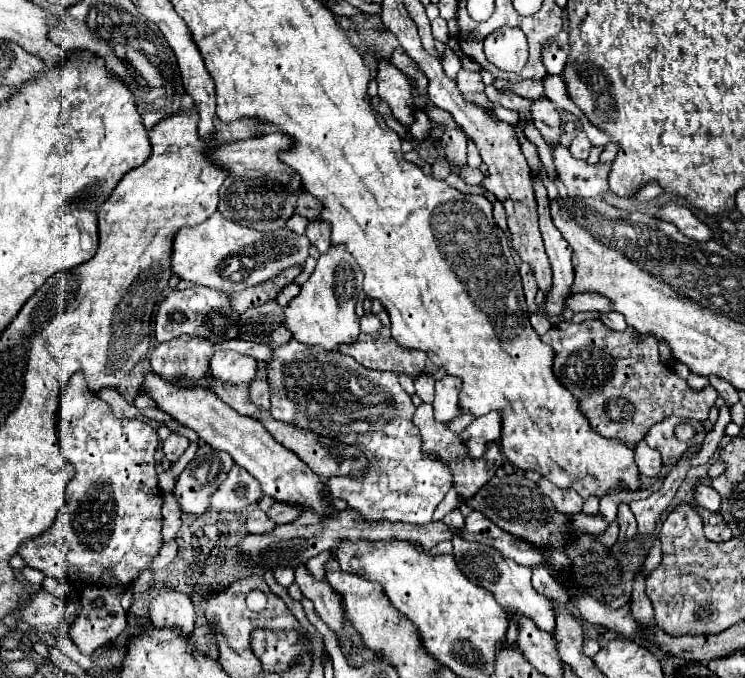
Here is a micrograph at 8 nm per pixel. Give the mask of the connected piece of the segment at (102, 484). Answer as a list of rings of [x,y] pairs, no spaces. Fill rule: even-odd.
[[[79,372],[63,390],[61,428],[63,452],[77,470],[63,508],[69,514],[59,512],[51,528],[19,546],[19,554],[27,566],[77,588],[81,612],[71,624],[71,640],[81,654],[91,656],[97,648],[115,642],[125,630],[127,616],[119,604],[121,594],[151,568],[163,544],[163,496],[155,472],[159,436],[153,426],[139,418],[117,420],[101,398],[91,396]],[[97,596],[105,598],[103,608],[91,608],[91,600]]]

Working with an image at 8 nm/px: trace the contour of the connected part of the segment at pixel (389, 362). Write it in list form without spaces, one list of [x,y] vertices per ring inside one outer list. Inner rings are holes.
[[[373,300],[373,306],[371,306],[371,312],[381,320],[381,330],[379,332],[373,332],[373,334],[359,334],[357,342],[353,344],[347,344],[347,346],[341,346],[339,352],[355,358],[359,364],[371,368],[371,370],[387,370],[387,372],[395,372],[395,374],[407,374],[411,378],[417,378],[419,374],[423,374],[425,370],[425,364],[427,364],[427,354],[425,352],[419,352],[419,350],[409,350],[409,348],[403,348],[399,346],[393,338],[391,338],[391,332],[389,332],[389,318],[387,318],[387,312],[383,310],[383,306],[379,302]]]

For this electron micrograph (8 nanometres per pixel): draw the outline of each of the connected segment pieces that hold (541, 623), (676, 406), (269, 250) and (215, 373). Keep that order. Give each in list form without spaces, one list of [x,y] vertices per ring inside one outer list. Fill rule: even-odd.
[[[459,536],[453,538],[453,548],[455,548],[453,556],[455,556],[455,562],[461,568],[461,572],[471,582],[477,582],[477,586],[489,590],[497,598],[497,602],[507,610],[507,614],[531,618],[539,630],[549,632],[549,634],[555,632],[555,608],[545,596],[539,596],[533,590],[531,568],[519,566],[515,560],[505,558],[503,554],[499,554],[499,550],[495,550],[491,546],[483,546],[477,542],[465,542]]]
[[[567,320],[557,322],[541,340],[549,346],[555,346],[555,362],[553,372],[559,378],[559,382],[579,400],[581,412],[589,418],[595,432],[599,432],[605,438],[623,440],[629,446],[635,446],[645,438],[649,428],[657,422],[663,422],[669,416],[679,416],[687,420],[699,420],[705,422],[711,406],[715,404],[717,392],[713,386],[695,392],[687,386],[685,380],[681,380],[673,370],[669,370],[659,360],[659,350],[655,344],[655,338],[647,338],[641,342],[633,340],[631,328],[623,332],[615,332],[607,328],[601,320],[585,320],[581,324],[573,324]]]
[[[215,212],[201,226],[181,228],[177,232],[173,244],[173,272],[193,284],[233,294],[267,282],[287,268],[303,266],[309,256],[309,248],[309,238],[295,234],[289,228],[263,234],[247,226],[227,222],[219,212]]]
[[[215,352],[209,360],[211,376],[225,384],[251,382],[257,372],[257,360],[237,352]]]

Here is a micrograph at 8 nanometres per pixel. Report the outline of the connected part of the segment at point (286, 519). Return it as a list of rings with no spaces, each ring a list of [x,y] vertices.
[[[273,504],[269,510],[267,510],[267,516],[275,522],[275,524],[289,524],[293,522],[301,510],[299,508],[293,508],[293,506],[287,506],[287,504]]]

